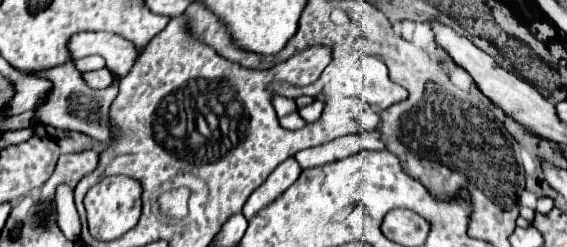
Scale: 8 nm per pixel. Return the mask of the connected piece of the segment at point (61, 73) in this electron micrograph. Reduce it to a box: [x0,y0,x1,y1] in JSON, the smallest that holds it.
[35,55,119,141]

